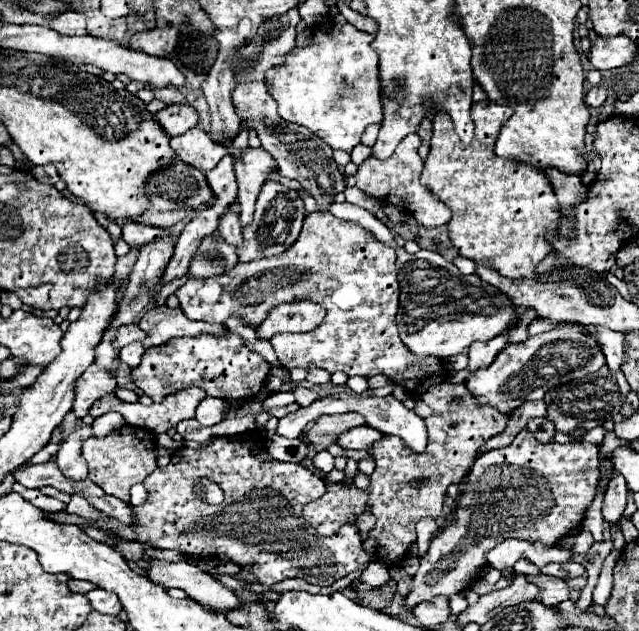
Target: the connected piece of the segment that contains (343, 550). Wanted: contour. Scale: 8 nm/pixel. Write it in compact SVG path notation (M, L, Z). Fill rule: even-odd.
M249 434L241 436L239 442L229 442L229 438L221 436L203 450L175 450L171 464L147 476L147 500L143 506L131 508L133 520L129 524L107 514L101 514L97 520L87 520L77 514L53 512L45 514L45 518L61 524L95 526L123 540L151 544L159 550L179 550L193 558L223 554L267 586L285 578L303 578L309 584L331 586L349 572L369 564L371 554L363 550L355 524L341 526L335 536L319 538L311 534L313 528L303 520L301 508L325 494L325 482L301 464L259 460L251 452L253 442ZM201 478L209 478L223 488L225 500L219 506L207 504L197 492ZM309 538L319 542L311 542Z

